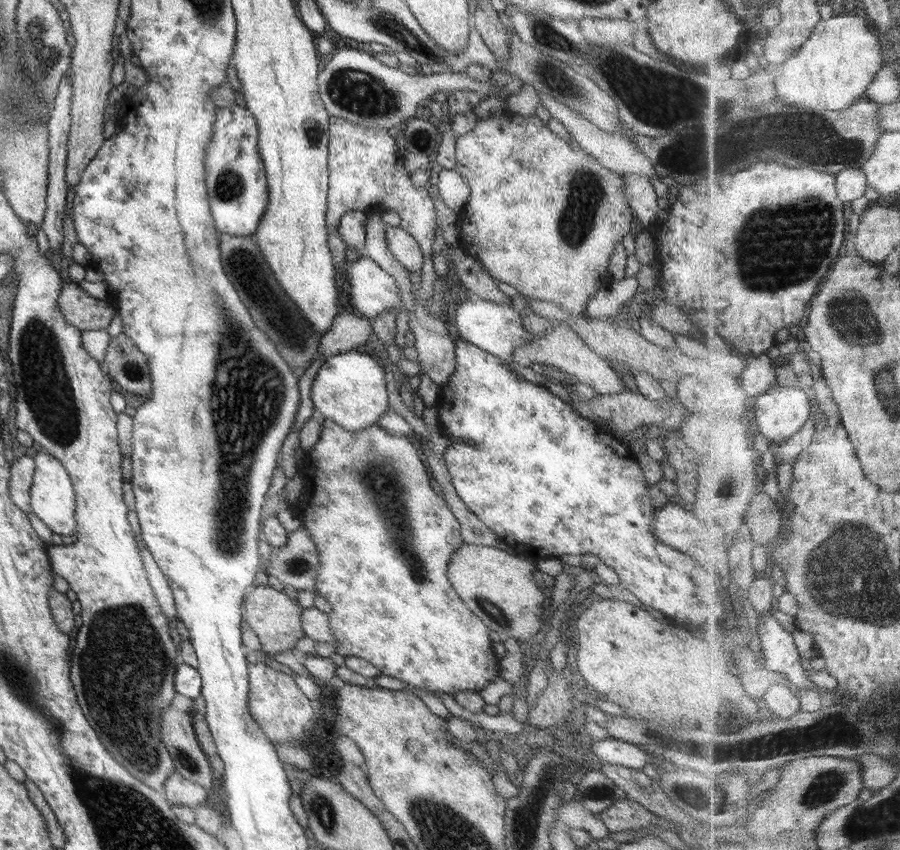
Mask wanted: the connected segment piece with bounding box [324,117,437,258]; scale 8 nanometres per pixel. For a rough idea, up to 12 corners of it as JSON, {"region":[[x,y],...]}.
{"region":[[328,117],[326,232],[391,209],[425,258],[434,204],[382,128]]}

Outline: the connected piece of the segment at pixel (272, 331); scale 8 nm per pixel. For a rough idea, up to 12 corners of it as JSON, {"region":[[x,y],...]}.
{"region":[[219,233],[225,276],[294,374],[317,354],[251,236]]}

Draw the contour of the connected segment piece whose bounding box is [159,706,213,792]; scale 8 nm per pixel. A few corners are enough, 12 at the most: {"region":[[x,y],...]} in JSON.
{"region":[[166,706],[161,742],[174,770],[209,792],[212,768],[191,713]]}

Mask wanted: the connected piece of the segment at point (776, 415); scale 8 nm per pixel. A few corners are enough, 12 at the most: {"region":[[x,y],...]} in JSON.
{"region":[[775,385],[755,398],[758,430],[780,445],[811,418],[804,388]]}

